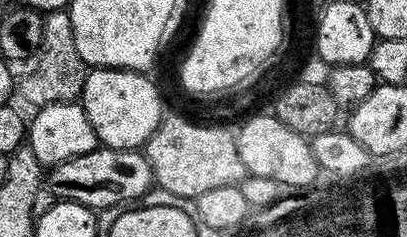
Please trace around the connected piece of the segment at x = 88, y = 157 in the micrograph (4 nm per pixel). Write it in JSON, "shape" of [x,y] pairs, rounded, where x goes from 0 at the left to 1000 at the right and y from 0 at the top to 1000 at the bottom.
{"shape":[[[241,612],[236,633],[204,641],[204,658],[184,658],[174,675],[155,675],[155,692],[118,705],[106,768],[115,802],[133,819],[128,827],[133,840],[152,852],[192,852],[219,886],[241,895],[253,882],[297,878],[310,861],[334,857],[327,852],[334,835],[337,848],[354,840],[361,806],[378,797],[381,738],[376,700],[364,684],[344,629],[295,633],[292,624]]]}

